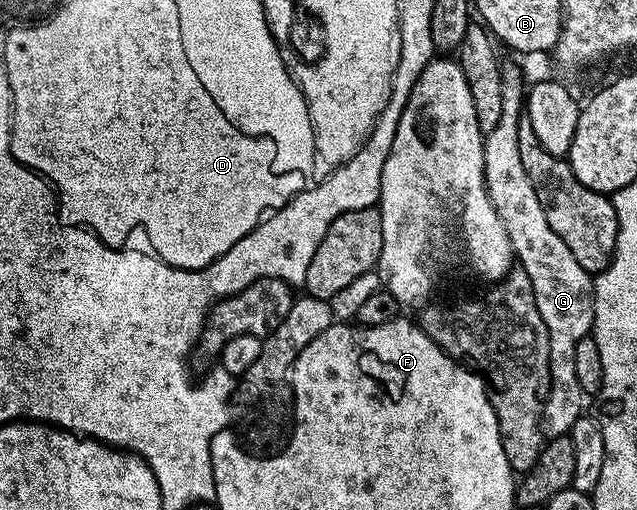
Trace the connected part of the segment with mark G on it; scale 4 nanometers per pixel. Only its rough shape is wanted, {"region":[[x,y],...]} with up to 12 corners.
{"region":[[510,71],[484,138],[484,182],[548,328],[543,424],[585,412],[574,347],[594,319],[593,274],[546,223],[522,167],[526,85]]}

